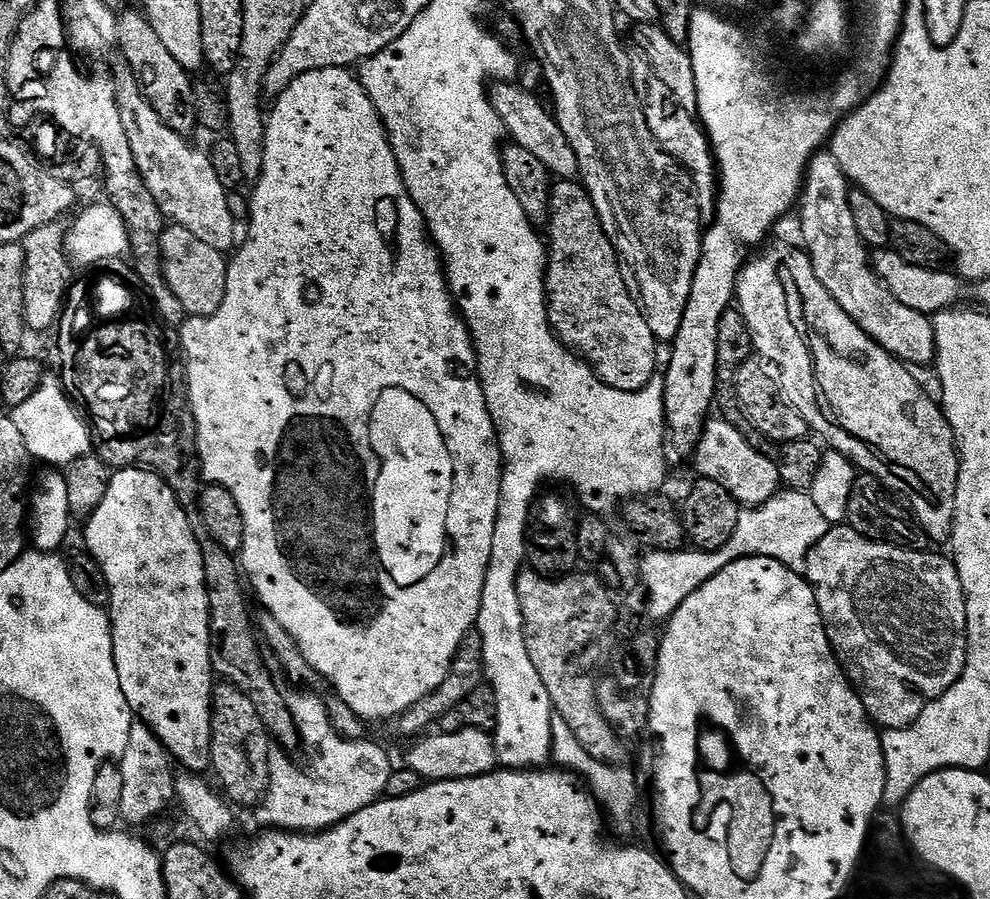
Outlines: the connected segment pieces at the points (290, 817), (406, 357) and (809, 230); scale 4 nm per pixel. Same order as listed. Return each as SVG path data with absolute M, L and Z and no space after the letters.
M288 692L288 710L300 735L302 752L308 755L308 772L303 772L289 753L268 753L268 789L255 809L256 816L268 830L315 834L333 828L346 818L366 810L385 795L394 771L392 760L371 738L345 740L334 730L328 705L312 692Z
M319 68L302 74L281 96L275 97L276 104L266 116L266 146L262 158L260 177L254 181L256 188L252 192L252 217L248 220L248 237L243 237L242 246L235 249L234 255L228 260L228 277L226 278L226 298L222 306L209 316L194 316L185 319L179 325L180 340L184 343L183 359L186 361L186 387L188 403L192 409L192 417L196 419L196 450L200 454L200 471L205 481L219 484L230 494L234 494L234 502L238 502L238 510L242 510L244 519L244 547L238 553L243 575L247 583L256 591L263 611L274 617L279 624L294 638L301 654L311 666L317 677L325 676L336 687L335 695L354 714L365 722L371 720L388 720L401 716L407 708L429 696L434 689L440 688L446 674L456 657L458 646L466 638L466 634L476 627L476 619L480 613L482 586L486 582L486 570L490 562L490 550L494 546L494 522L498 518L498 502L500 501L500 474L502 461L500 458L500 442L496 438L496 427L492 421L490 410L486 406L484 391L480 385L480 370L476 366L476 347L472 344L472 333L469 332L463 316L460 315L456 301L448 290L446 265L433 241L428 235L418 206L410 198L400 173L398 162L394 158L394 150L388 141L388 132L380 120L374 102L366 94L359 79L346 68Z
M821 150L812 157L808 164L808 170L804 177L804 187L802 195L798 201L800 212L800 232L804 235L803 247L806 249L808 257L812 260L814 274L822 286L850 314L850 318L867 334L878 346L882 346L891 356L904 361L909 366L916 364L931 365L936 359L936 339L934 338L934 326L931 319L922 315L918 310L910 310L910 306L904 306L890 294L890 290L885 286L883 280L872 271L872 261L869 249L864 240L858 234L857 227L854 226L854 214L850 214L850 181L844 175L842 166L832 156L831 151Z

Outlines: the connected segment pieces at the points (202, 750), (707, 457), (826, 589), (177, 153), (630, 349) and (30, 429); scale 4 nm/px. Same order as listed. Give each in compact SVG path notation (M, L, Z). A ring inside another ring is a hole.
M121 468L111 473L106 490L106 498L94 510L94 514L83 525L84 540L88 555L94 557L102 574L106 574L106 582L110 590L110 619L112 621L112 649L114 662L118 670L118 682L122 686L122 694L126 694L126 702L133 713L151 728L154 735L164 744L169 756L181 769L193 774L204 774L212 766L212 693L214 691L214 673L212 670L212 647L210 646L210 610L208 609L208 587L206 586L206 570L202 562L200 540L188 521L189 513L178 502L174 490L162 477L147 468Z
M712 418L705 423L694 453L696 468L703 479L718 482L718 486L726 486L737 504L759 506L781 491L780 465L773 457L771 460L763 456L736 427L733 421L723 418Z
M832 526L829 527L826 535L814 545L808 555L806 579L816 595L824 629L828 635L828 641L832 643L832 653L836 655L836 659L840 661L840 667L848 675L848 681L855 688L856 693L860 695L860 701L868 711L868 717L871 718L873 724L884 730L907 728L908 725L913 724L918 718L918 714L922 714L922 710L926 710L926 706L930 702L934 702L942 694L946 694L946 690L950 690L950 686L954 686L954 682L958 682L958 678L964 673L966 666L968 623L966 622L966 598L962 590L962 582L958 578L958 570L951 559L947 555L939 556L938 553L932 551L899 548L893 544L879 544L873 540L868 540L862 534L858 534L853 528Z
M120 66L114 75L116 85L116 97L118 98L118 110L122 114L122 126L126 126L126 138L130 142L130 150L134 150L134 162L136 170L146 182L150 194L155 198L160 209L164 211L165 217L171 223L181 224L190 234L194 234L206 246L214 246L214 250L228 254L237 247L236 220L232 217L232 208L228 205L229 189L218 182L218 174L214 174L211 155L207 151L199 152L192 144L187 144L185 137L176 132L150 106L150 102L142 94L134 74L126 66Z
M562 179L553 183L552 212L548 215L546 231L548 266L544 274L544 291L548 294L548 322L552 331L563 344L588 361L589 366L596 371L596 376L606 386L627 392L642 390L658 372L658 341L650 326L646 326L646 318L622 278L616 246L612 243L607 227L600 220L591 192L583 183Z
M52 374L45 375L39 386L11 409L10 415L14 426L18 426L18 430L22 433L22 439L26 442L26 450L32 455L33 461L40 463L41 460L42 463L48 464L44 466L67 466L70 462L74 462L74 458L82 458L93 451L92 433L85 417L70 399L62 380Z

